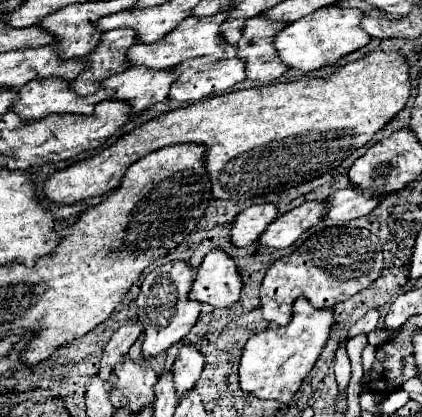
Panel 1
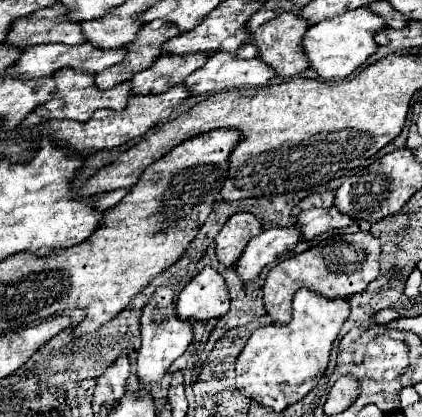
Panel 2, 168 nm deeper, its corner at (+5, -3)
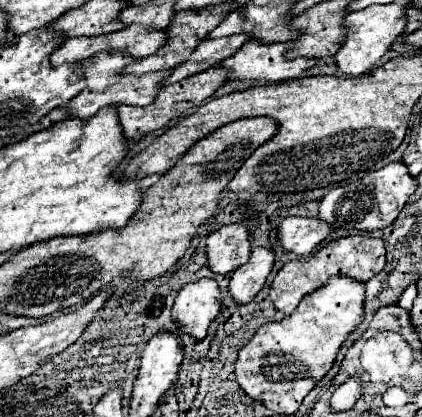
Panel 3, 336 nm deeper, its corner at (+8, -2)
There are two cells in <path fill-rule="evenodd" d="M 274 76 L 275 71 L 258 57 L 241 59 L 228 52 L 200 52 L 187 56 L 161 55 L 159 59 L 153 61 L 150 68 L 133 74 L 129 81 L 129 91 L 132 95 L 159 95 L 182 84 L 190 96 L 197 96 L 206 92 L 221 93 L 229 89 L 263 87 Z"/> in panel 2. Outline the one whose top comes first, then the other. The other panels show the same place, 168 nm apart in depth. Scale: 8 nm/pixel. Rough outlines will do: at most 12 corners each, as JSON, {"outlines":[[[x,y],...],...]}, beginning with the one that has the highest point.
{"outlines":[[[210,53],[161,55],[129,81],[132,95],[163,94]],[[210,53],[182,85],[190,96],[266,86],[258,57]]]}

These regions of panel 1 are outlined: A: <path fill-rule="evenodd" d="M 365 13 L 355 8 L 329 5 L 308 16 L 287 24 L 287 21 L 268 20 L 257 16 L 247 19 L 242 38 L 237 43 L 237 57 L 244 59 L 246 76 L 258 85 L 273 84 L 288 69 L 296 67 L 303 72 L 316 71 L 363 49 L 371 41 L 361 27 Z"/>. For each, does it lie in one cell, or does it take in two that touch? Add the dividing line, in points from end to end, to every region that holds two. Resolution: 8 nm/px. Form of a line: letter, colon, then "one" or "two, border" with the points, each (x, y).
A: two, border (287, 25), (275, 35), (272, 43), (279, 58), (291, 67)

